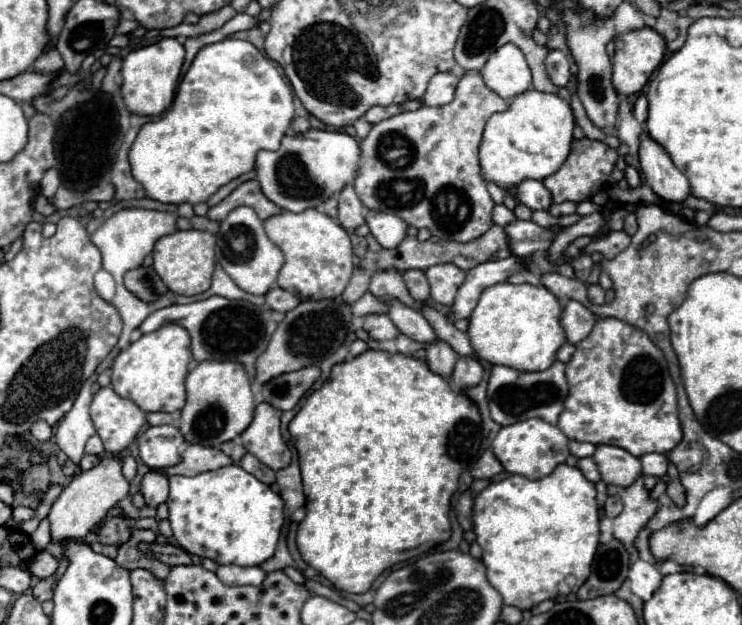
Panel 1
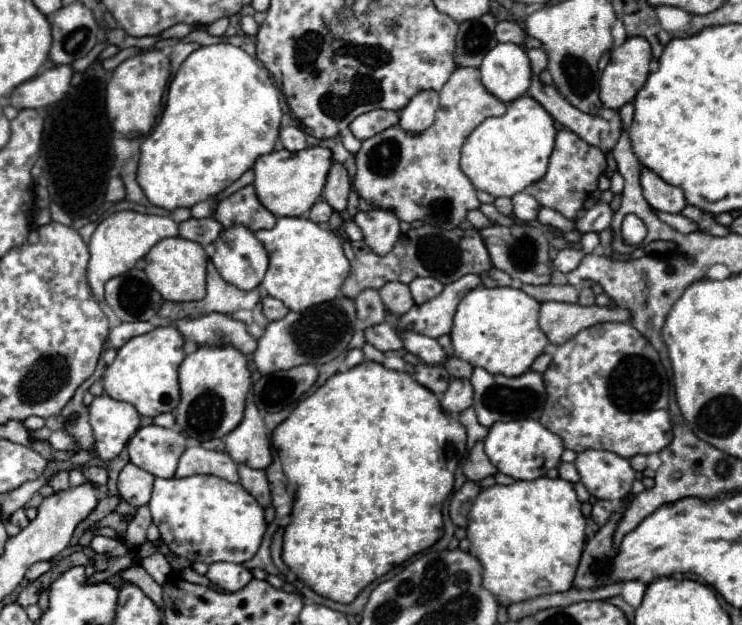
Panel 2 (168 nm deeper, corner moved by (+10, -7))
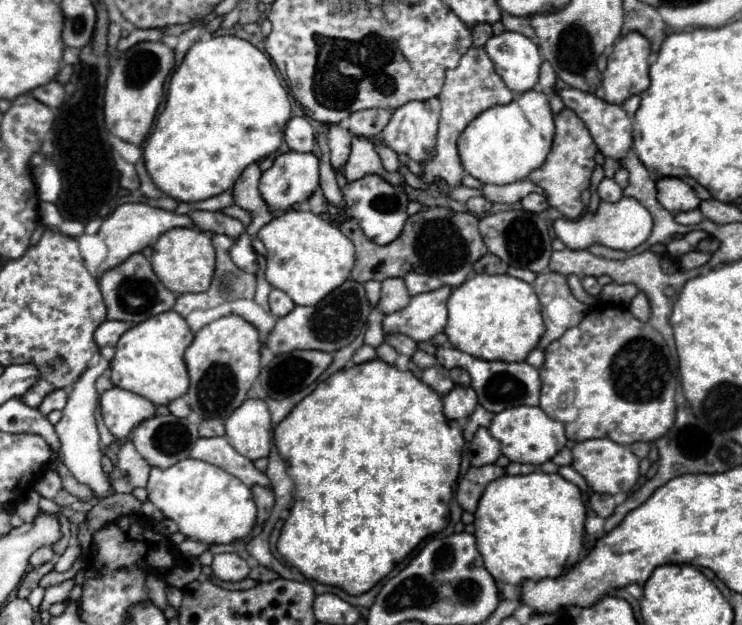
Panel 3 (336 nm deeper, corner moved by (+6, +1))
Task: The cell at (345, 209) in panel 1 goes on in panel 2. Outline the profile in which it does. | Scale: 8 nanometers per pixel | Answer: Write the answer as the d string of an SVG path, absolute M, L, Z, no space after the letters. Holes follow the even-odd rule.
M332 164L324 188L324 200L332 206L334 212L342 214L348 204L348 192L350 192L350 176L344 166Z

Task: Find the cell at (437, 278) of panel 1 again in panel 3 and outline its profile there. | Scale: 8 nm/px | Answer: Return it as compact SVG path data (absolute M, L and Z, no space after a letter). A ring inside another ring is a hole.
M410 272L408 276L404 276L404 282L406 282L406 288L408 288L410 296L442 288L440 280L436 280L434 276L428 276L428 274L418 274L418 272Z

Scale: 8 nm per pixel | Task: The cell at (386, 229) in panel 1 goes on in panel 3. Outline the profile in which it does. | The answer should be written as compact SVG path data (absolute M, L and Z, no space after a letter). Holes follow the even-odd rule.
M366 174L364 178L346 184L342 196L344 196L344 206L338 208L340 218L356 222L362 228L362 232L368 236L368 240L376 244L390 244L402 232L404 222L408 218L406 212L408 196L404 186L392 186L384 182L382 176L378 174Z

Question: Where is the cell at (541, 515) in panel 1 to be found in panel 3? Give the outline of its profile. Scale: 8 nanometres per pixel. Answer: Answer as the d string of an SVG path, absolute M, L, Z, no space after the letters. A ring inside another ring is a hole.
M532 472L526 476L502 476L494 480L484 490L484 496L478 502L478 510L474 512L476 526L476 548L482 554L486 570L494 580L506 584L522 584L524 580L542 580L556 578L562 574L564 566L576 564L584 544L584 518L586 506L582 502L582 494L576 484L564 480L560 474Z

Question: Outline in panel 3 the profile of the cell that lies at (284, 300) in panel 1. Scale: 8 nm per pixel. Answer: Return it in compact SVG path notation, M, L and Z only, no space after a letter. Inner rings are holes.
M274 288L272 292L270 292L270 310L272 310L272 314L274 316L286 316L288 312L292 312L292 308L294 308L296 304L282 292L282 290L278 290L278 288Z

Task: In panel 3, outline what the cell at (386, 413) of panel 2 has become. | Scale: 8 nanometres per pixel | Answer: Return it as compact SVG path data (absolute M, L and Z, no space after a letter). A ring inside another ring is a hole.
M370 360L346 370L340 370L328 378L328 382L320 382L312 394L308 394L274 430L274 444L282 458L288 460L290 468L288 474L292 476L295 484L293 495L294 504L290 510L288 520L284 522L284 528L278 538L278 552L280 556L296 566L304 578L316 580L330 586L340 586L348 594L364 594L370 588L374 588L382 578L386 578L396 562L402 562L424 538L430 534L436 534L446 528L448 524L448 504L452 498L452 486L458 480L460 470L460 454L464 448L464 438L458 422L448 420L442 412L442 396L438 392L432 392L424 382L420 382L412 372L396 370L394 366L382 362L382 360Z

